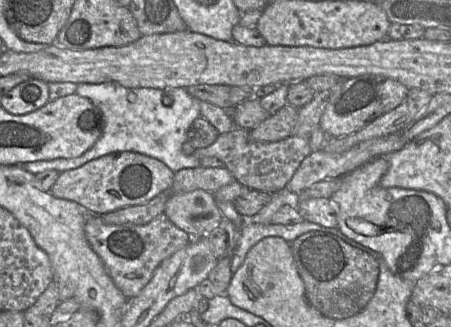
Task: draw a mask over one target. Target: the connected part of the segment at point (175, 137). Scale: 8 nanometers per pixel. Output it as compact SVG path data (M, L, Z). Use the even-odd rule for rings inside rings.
M78 83L75 94L89 99L103 114L104 130L96 143L76 158L57 158L16 164L24 170L38 174L46 170L63 172L114 152L132 151L153 157L167 165L174 173L200 165L195 155L185 155L182 145L192 122L201 117L201 100L192 97L186 88L127 88L108 83Z

